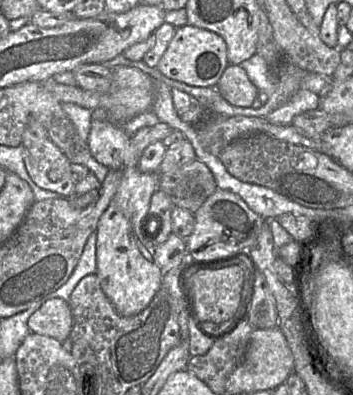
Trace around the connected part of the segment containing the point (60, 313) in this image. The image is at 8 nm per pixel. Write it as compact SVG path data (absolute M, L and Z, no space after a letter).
M59 297L47 299L28 319L31 332L50 336L60 342L70 338L72 326L70 305Z

